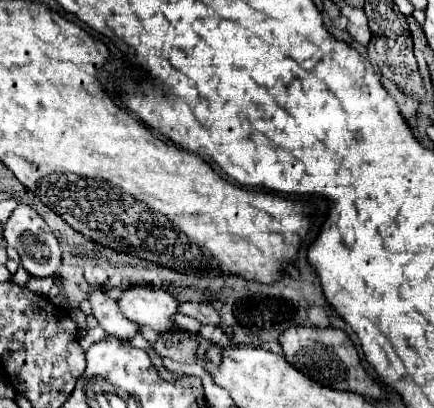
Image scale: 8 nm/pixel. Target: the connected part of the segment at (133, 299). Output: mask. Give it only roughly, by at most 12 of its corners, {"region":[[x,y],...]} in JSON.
{"region":[[132,285],[118,305],[154,331],[174,327],[178,301],[164,289]]}

